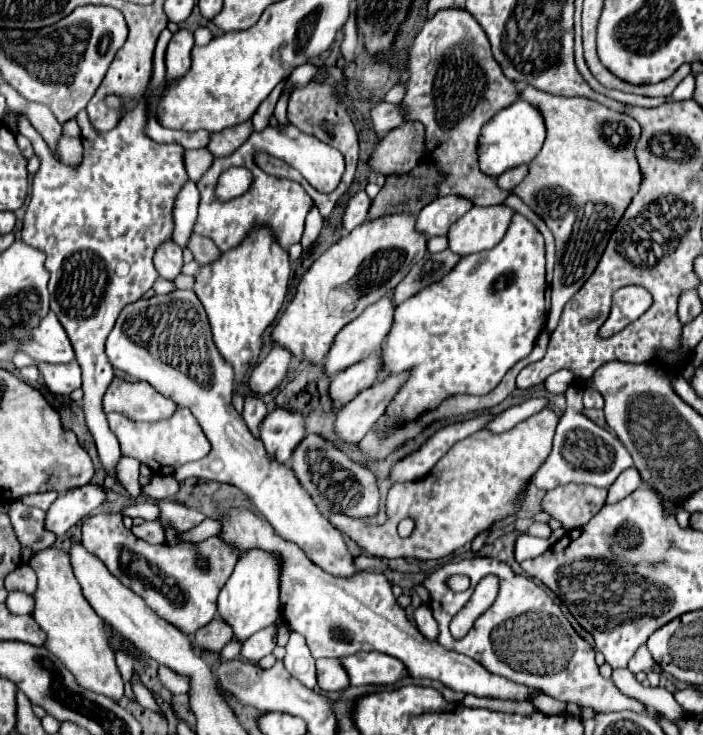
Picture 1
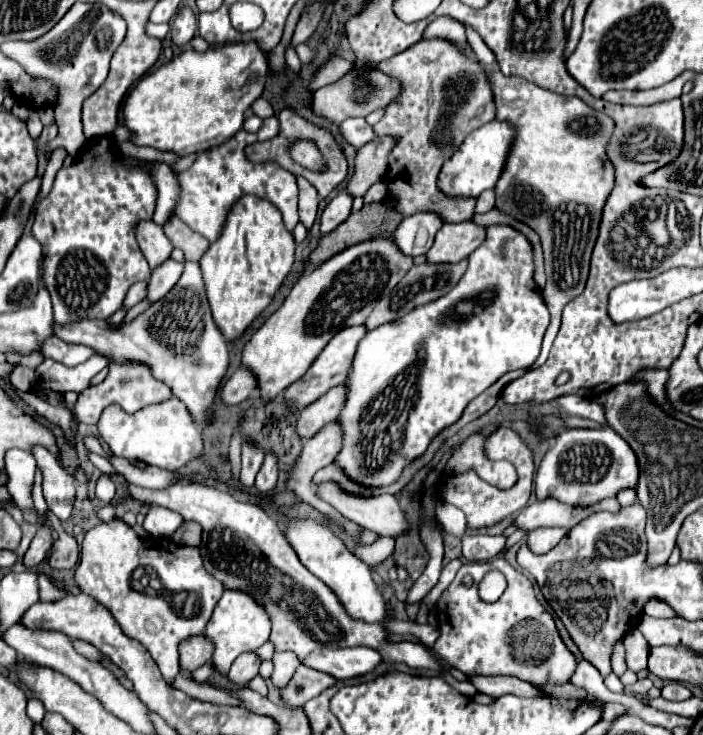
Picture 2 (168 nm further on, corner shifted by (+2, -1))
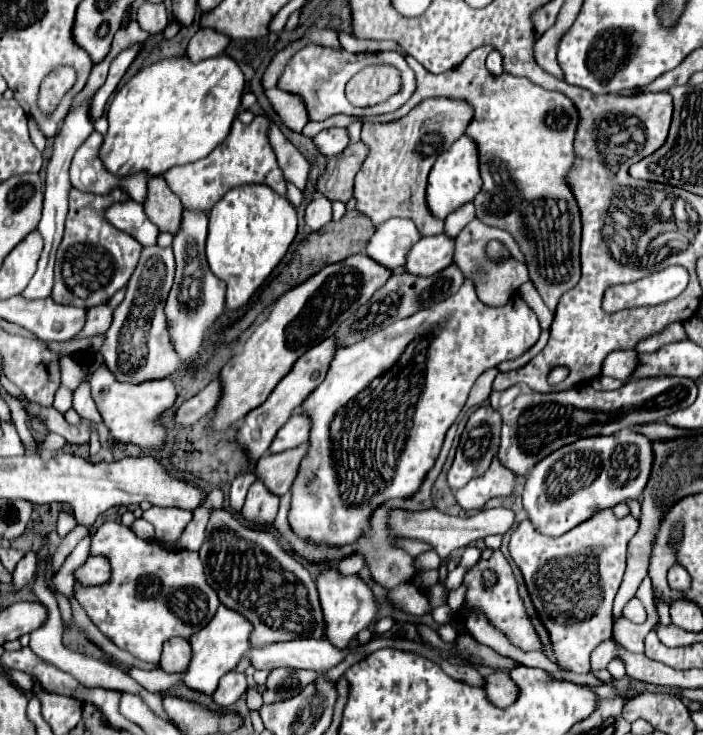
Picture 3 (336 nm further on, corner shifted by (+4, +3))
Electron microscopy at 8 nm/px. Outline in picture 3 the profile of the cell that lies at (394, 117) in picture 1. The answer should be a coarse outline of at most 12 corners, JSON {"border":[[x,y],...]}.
{"border":[[333,127],[317,133],[321,155],[333,157],[349,145],[347,131]]}

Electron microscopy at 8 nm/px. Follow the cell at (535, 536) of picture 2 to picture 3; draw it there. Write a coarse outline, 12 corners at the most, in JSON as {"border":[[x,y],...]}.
{"border":[[585,437],[535,465],[523,507],[559,537],[641,501],[653,445]]}

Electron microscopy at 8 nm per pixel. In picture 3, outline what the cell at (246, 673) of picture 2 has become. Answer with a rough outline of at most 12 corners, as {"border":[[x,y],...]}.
{"border":[[229,671],[213,693],[213,701],[227,709],[247,689],[243,673]]}

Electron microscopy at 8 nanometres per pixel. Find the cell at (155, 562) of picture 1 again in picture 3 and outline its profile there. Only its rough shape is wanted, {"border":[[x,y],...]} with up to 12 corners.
{"border":[[107,521],[113,579],[75,589],[105,637],[145,663],[221,605],[199,555]]}

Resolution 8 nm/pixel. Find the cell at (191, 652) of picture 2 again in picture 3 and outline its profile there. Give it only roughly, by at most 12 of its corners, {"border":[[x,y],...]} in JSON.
{"border":[[183,637],[165,641],[159,667],[183,673],[191,649]]}

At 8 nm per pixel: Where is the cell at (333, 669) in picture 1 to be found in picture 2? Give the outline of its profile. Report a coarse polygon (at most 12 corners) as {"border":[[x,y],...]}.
{"border":[[299,665],[281,691],[287,705],[305,705],[337,683],[335,677]]}

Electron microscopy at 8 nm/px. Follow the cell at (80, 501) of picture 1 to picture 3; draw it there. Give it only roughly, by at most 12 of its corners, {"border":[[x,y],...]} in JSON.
{"border":[[27,553],[13,571],[11,591],[21,591],[37,571],[35,553]]}

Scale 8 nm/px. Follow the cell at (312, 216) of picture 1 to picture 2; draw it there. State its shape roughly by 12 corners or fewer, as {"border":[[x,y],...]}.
{"border":[[297,177],[299,217],[309,231],[317,219],[315,187]]}

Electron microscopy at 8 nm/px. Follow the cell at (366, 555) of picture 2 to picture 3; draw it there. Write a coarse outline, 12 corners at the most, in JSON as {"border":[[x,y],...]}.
{"border":[[359,555],[345,557],[337,565],[341,575],[353,575],[363,569]]}

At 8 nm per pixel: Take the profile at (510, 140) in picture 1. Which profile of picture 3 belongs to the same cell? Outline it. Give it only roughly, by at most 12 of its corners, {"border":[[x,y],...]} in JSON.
{"border":[[457,139],[437,157],[427,207],[437,219],[481,191],[477,145]]}

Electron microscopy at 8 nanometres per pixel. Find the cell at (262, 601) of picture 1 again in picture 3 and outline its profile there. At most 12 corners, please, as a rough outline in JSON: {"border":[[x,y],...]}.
{"border":[[221,605],[189,637],[183,683],[213,695],[249,651],[249,621]]}

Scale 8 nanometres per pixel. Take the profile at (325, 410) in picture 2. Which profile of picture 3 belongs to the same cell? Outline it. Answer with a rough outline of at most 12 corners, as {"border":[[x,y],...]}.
{"border":[[293,413],[277,431],[269,453],[281,453],[307,441],[309,419]]}

